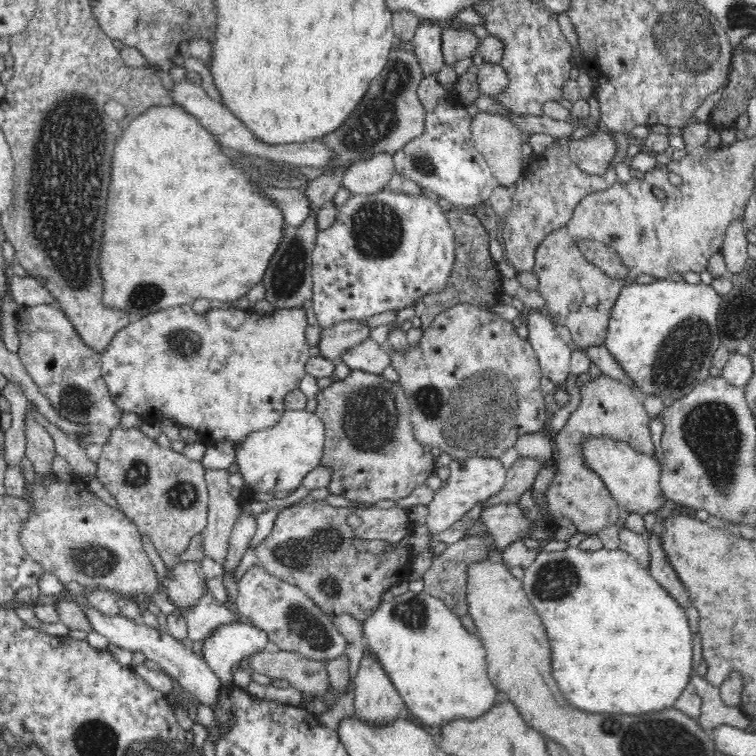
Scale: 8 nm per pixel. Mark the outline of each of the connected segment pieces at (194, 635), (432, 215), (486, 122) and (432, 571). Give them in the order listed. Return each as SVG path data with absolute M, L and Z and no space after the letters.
M204 592L199 603L190 606L190 610L185 613L186 622L188 622L188 634L190 639L187 643L202 642L207 636L216 632L220 625L231 623L232 621L242 622L239 614L226 613L223 604L214 599L214 595Z
M390 190L380 191L379 193L352 195L339 208L336 222L326 230L319 231L317 234L316 244L313 250L313 287L311 299L318 325L322 329L325 329L338 323L347 322L348 320L364 320L365 318L370 318L370 316L382 314L382 312L390 312L390 310L406 310L406 306L414 307L422 296L445 290L452 273L456 252L455 233L445 213L437 202L423 195L410 195Z
M482 112L476 114L471 120L471 139L474 146L481 152L482 157L486 160L488 167L492 171L492 176L497 182L511 188L523 176L524 158L522 155L522 142L525 135L510 122L508 118L504 118L499 114L490 114Z
M486 531L486 534L474 534L473 536L465 536L459 541L450 544L445 549L442 556L434 559L429 569L423 574L423 591L426 594L435 594L446 605L450 605L452 612L460 617L467 612L467 601L465 600L465 580L467 579L467 566L476 560L494 558L489 555L490 550L494 548L495 542L493 536Z

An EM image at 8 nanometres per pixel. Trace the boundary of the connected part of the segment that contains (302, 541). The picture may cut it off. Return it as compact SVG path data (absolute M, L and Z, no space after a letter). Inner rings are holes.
M309 499L298 502L289 508L280 510L274 522L270 534L255 548L258 557L258 564L267 568L272 575L296 585L296 587L306 592L306 595L316 603L316 606L328 615L340 615L342 612L348 612L356 620L364 620L371 615L380 604L382 590L389 590L400 580L400 574L406 570L410 563L411 551L400 545L400 540L408 536L408 532L413 526L412 521L408 519L410 509L401 508L396 505L393 508L382 509L370 506L364 508L333 508L324 500L315 502ZM351 513L360 518L358 528L350 527L348 516ZM356 538L364 540L384 540L385 548L383 554L361 553L354 547ZM389 544L394 548L390 549Z

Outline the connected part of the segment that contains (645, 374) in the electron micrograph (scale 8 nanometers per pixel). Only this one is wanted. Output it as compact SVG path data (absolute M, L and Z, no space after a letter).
M658 278L649 284L636 281L621 288L615 303L608 312L607 331L603 344L624 375L634 382L636 390L642 394L658 394L660 398L682 399L690 394L700 382L709 377L714 352L721 345L717 316L722 302L712 285L690 284L687 281L673 281Z

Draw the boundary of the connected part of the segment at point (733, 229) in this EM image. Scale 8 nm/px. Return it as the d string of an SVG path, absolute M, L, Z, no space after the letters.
M740 216L740 219L732 220L732 223L728 224L721 253L726 263L727 275L730 277L734 277L744 270L748 258L746 246L749 243L746 240L746 235L744 235L745 232L743 216Z

